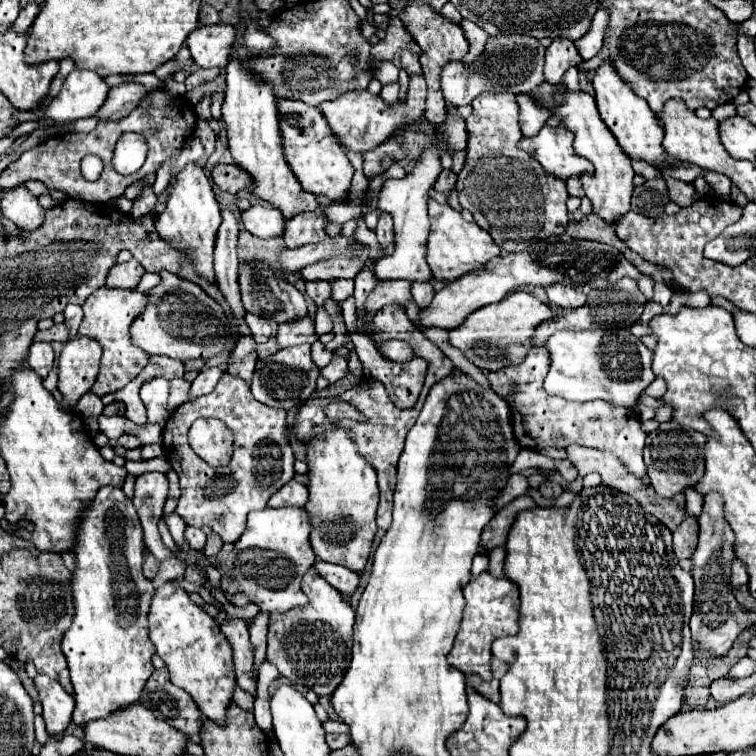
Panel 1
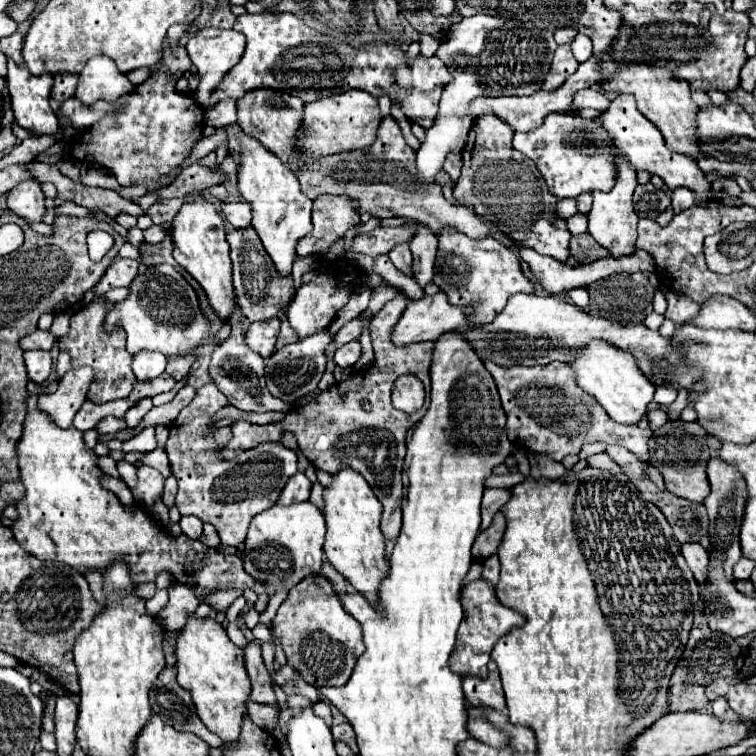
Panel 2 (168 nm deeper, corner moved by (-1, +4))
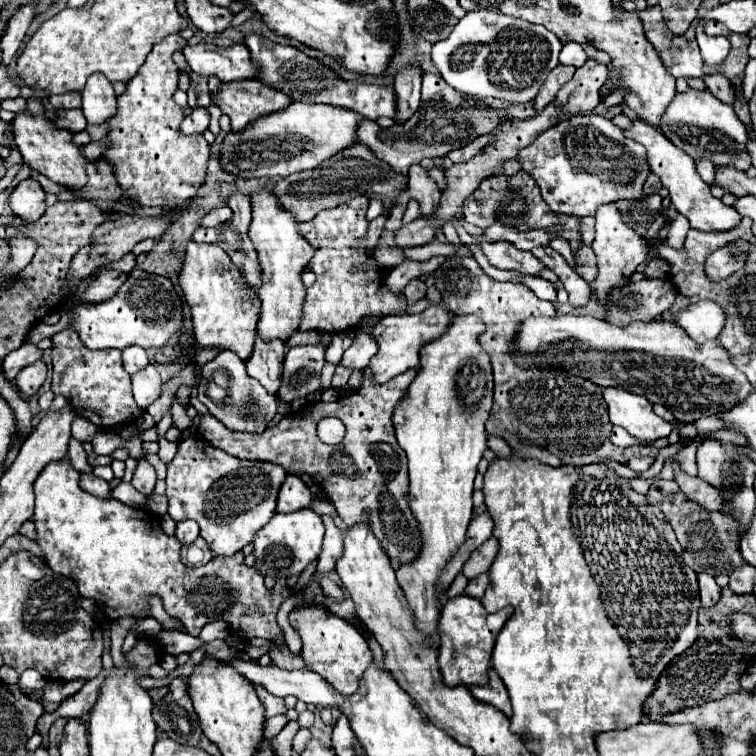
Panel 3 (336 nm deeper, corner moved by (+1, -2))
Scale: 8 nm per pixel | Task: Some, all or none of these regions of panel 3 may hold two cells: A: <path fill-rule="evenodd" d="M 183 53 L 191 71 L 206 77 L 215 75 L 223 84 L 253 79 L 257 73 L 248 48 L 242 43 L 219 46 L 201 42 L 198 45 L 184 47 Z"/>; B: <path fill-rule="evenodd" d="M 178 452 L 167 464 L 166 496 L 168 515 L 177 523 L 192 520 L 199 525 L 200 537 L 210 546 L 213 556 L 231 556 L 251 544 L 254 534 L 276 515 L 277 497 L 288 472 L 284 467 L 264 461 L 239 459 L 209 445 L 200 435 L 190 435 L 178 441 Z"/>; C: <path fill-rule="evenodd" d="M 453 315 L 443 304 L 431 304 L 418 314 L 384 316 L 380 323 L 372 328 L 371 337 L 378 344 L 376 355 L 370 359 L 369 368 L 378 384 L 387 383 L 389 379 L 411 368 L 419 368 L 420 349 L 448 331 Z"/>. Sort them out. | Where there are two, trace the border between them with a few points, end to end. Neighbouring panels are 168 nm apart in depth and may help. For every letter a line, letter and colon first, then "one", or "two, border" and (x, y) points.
A: one
B: one
C: one

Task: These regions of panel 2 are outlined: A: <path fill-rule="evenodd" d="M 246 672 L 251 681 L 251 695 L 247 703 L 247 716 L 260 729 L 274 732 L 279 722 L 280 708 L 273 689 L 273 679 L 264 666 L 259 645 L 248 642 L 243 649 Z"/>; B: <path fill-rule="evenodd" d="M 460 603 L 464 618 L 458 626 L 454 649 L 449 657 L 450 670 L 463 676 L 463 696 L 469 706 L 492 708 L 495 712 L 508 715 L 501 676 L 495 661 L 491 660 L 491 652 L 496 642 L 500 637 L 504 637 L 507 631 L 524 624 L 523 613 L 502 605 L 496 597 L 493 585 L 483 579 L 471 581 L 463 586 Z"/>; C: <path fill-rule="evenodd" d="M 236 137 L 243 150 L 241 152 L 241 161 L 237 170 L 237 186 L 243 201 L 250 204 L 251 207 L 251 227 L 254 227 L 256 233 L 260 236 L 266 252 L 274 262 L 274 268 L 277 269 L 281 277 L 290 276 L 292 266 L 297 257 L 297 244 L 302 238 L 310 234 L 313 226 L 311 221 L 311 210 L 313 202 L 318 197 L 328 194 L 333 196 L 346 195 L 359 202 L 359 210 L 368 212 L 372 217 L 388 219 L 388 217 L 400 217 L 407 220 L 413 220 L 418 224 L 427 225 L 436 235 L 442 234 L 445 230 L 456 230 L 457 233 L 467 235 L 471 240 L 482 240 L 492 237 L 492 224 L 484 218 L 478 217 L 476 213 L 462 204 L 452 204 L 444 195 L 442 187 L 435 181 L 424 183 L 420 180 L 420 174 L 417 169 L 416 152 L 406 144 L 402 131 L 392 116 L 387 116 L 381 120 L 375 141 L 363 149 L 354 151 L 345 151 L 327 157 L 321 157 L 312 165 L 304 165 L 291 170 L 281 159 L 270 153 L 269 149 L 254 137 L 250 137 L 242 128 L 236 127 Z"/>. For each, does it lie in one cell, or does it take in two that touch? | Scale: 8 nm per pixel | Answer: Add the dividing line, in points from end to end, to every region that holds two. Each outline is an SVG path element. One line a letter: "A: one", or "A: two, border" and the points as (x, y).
A: two, border (250, 700), (263, 703), (276, 706)
B: two, border (491, 660), (486, 666), (488, 671), (486, 676), (463, 676)
C: two, border (293, 170), (301, 190), (313, 201)

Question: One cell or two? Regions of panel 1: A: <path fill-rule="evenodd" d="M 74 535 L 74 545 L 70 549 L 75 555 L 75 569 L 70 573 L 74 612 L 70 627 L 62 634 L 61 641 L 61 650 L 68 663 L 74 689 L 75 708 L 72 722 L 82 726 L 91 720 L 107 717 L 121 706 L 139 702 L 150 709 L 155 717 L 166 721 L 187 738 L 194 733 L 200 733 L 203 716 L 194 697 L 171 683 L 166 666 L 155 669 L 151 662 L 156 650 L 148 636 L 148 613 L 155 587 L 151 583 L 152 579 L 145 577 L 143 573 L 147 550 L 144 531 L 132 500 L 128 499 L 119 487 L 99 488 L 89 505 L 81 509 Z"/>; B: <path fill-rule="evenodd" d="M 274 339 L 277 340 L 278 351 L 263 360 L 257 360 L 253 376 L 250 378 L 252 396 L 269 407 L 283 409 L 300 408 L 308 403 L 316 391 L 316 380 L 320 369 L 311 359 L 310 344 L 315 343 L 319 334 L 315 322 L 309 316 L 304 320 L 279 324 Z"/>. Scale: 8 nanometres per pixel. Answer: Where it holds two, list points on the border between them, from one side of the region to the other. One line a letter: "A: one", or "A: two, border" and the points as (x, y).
A: two, border (155, 669), (140, 690), (138, 701)
B: two, border (309, 344), (301, 343), (278, 350)

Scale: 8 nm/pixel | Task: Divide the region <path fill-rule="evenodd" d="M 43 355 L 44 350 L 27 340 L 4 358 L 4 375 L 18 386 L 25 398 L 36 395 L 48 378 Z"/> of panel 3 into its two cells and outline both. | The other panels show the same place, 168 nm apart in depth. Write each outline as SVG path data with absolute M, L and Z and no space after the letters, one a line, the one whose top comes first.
M25 341L17 350L14 350L4 358L2 368L4 370L4 375L14 382L16 374L27 367L27 365L32 365L32 363L42 360L44 355L44 350L40 347L34 345L30 341Z
M39 360L32 365L23 367L14 378L15 385L18 386L19 391L25 398L32 397L38 393L38 389L42 387L47 379L47 367L44 361Z

